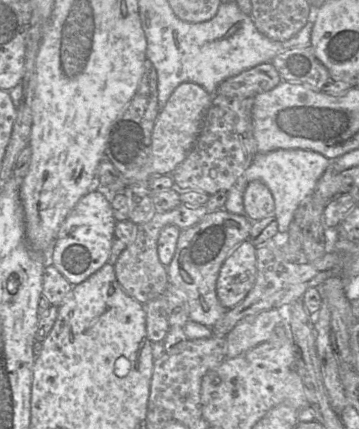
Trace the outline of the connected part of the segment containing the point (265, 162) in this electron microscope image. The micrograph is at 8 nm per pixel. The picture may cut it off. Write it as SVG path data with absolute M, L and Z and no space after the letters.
M277 149L266 153L257 153L251 165L227 191L228 197L224 209L232 214L246 216L243 203L244 191L251 181L261 181L269 188L273 196L274 216L277 221L278 231L287 232L295 210L314 192L317 181L330 162L331 160L322 154L304 149Z

